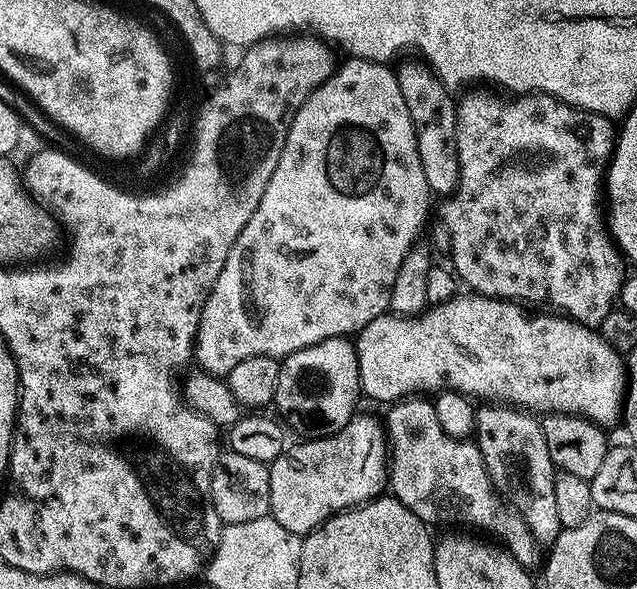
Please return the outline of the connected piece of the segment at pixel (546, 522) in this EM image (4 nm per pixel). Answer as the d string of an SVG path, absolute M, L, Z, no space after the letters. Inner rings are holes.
M484 404L476 412L474 441L482 452L482 460L486 464L488 475L492 477L492 485L496 493L513 509L519 511L524 522L530 527L533 538L539 543L555 542L562 529L554 497L554 480L558 471L550 460L550 448L546 448L546 436L541 419L535 413L511 404Z

